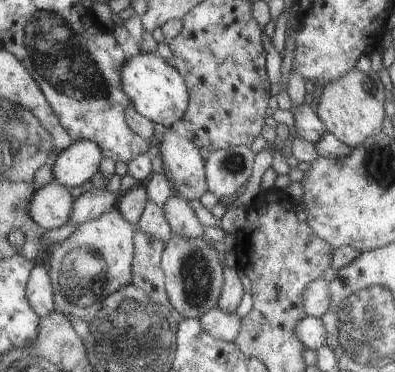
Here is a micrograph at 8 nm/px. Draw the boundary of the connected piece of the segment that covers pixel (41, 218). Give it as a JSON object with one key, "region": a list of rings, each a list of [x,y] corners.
{"region":[[[50,183],[34,193],[29,209],[45,229],[60,228],[69,222],[75,199],[66,185]]]}

